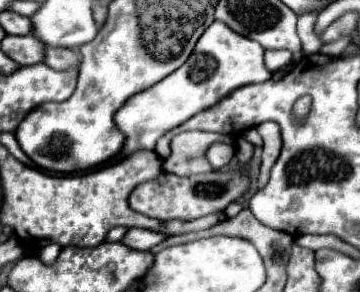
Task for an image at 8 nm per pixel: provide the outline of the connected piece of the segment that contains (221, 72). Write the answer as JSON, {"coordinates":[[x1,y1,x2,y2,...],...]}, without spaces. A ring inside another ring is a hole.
{"coordinates":[[213,22,203,32,193,54,179,70,157,82,153,88,131,96,115,114,115,124,127,138,121,150,121,158,137,150,153,150,155,142,165,132,183,124,191,116,215,106,235,88,265,82,269,78,271,72,267,72,265,68,263,48,259,46,259,42,231,32,227,26,223,26,223,22]]}

